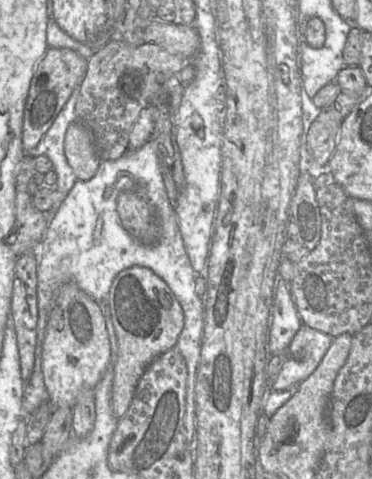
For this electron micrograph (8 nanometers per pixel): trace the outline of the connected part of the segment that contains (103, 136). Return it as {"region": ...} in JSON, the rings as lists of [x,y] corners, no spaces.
{"region":[[[111,39],[88,59],[75,109],[77,121],[90,131],[101,160],[116,160],[128,150],[132,127],[159,87],[157,75],[178,75],[187,64],[190,60],[157,44],[132,45],[123,39]]]}

